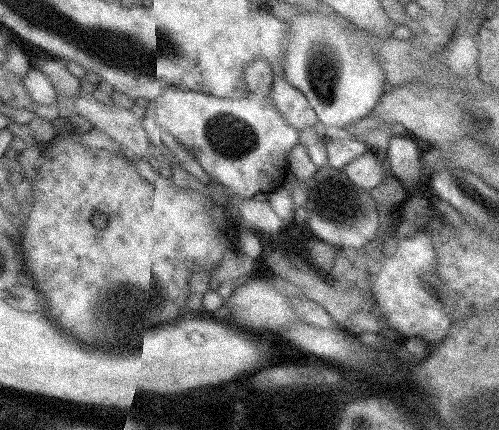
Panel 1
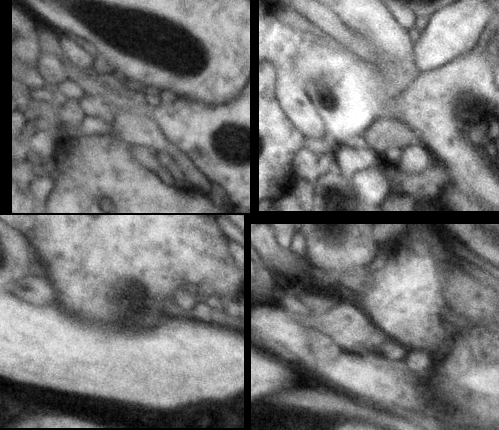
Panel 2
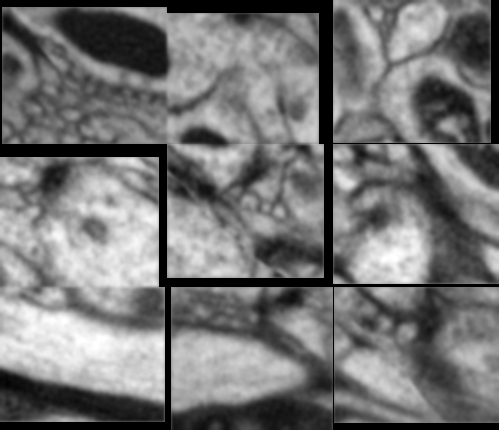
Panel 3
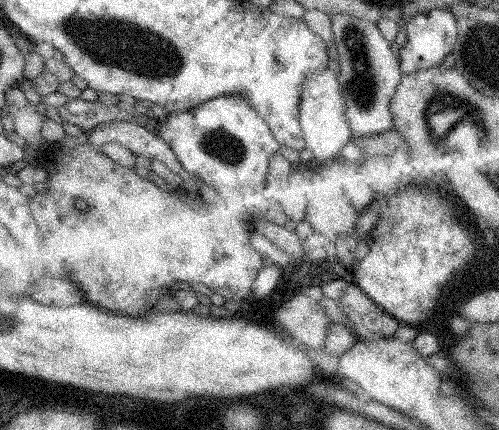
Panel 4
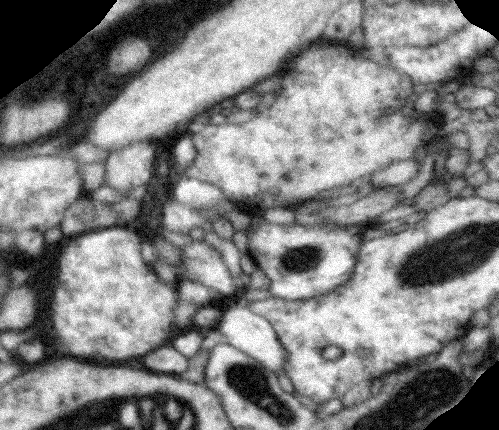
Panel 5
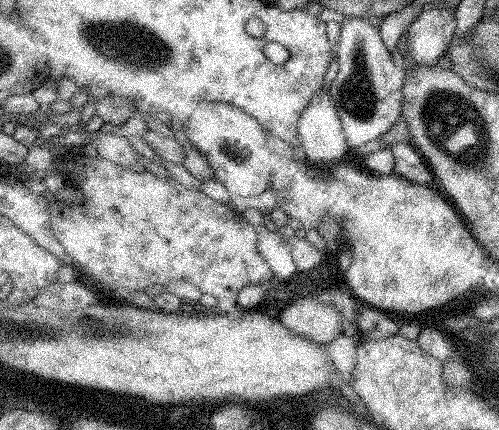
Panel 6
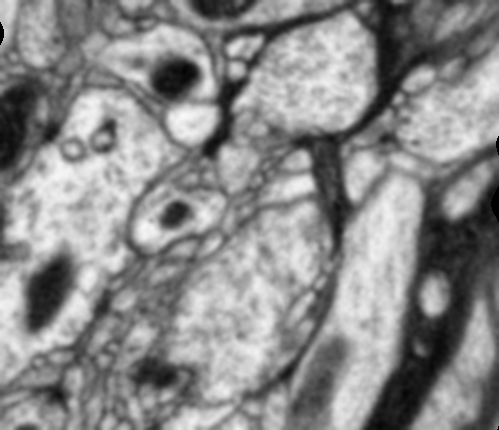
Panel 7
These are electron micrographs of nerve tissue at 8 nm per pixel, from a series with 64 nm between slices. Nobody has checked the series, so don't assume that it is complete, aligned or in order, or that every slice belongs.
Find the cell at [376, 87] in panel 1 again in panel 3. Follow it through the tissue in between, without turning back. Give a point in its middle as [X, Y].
[313, 121]

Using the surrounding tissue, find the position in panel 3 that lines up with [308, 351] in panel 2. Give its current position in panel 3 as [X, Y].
[322, 347]

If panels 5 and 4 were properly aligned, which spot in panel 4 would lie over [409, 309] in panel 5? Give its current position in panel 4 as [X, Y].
[191, 33]

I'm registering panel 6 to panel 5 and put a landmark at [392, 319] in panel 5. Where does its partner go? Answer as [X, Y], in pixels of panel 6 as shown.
[211, 33]

